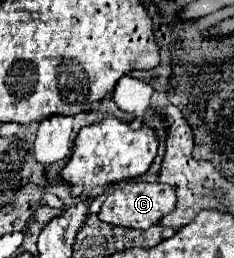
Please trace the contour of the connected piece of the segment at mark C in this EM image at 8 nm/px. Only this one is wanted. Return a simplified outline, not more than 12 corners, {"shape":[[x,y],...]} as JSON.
{"shape":[[137,181],[107,193],[99,219],[149,229],[175,209],[171,185]]}

